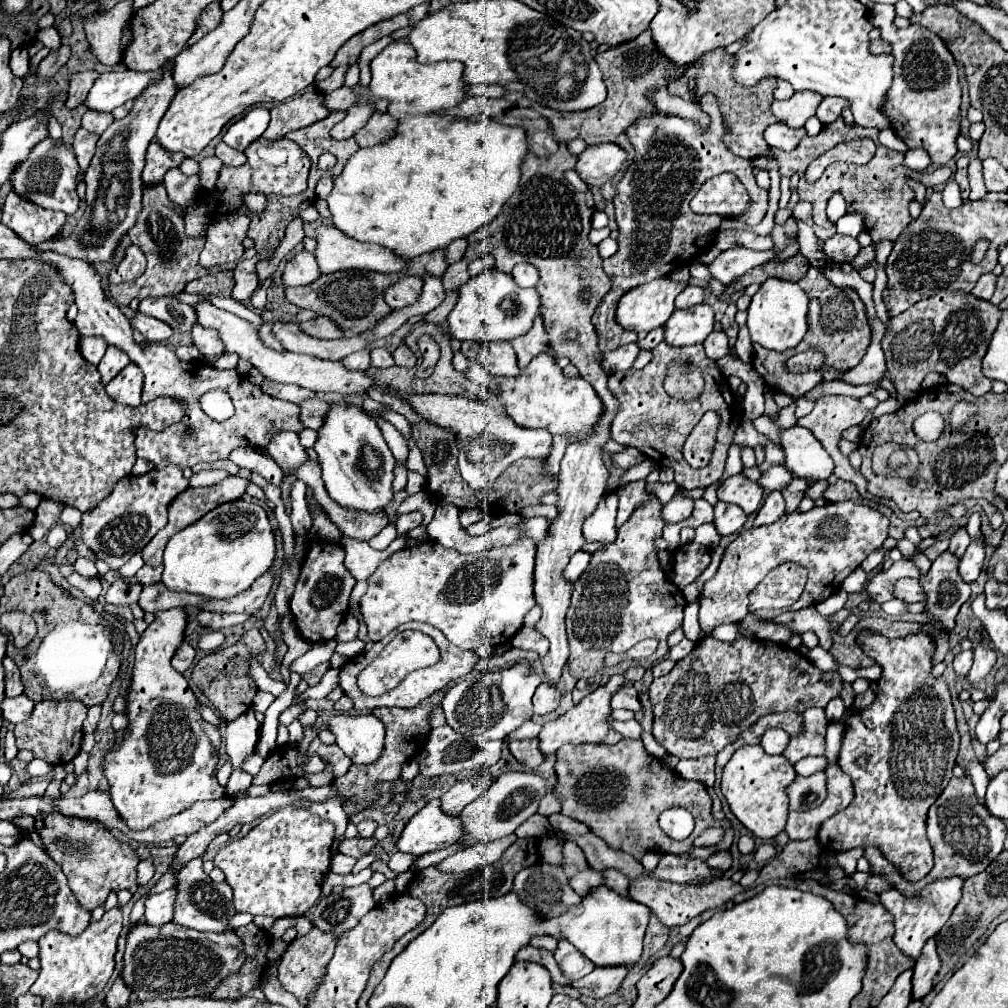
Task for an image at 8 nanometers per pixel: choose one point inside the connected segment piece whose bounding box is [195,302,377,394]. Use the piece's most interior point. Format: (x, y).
(242, 338)

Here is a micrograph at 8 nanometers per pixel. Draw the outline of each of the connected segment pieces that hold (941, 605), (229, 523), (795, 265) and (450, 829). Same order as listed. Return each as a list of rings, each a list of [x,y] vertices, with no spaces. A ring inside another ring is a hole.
[[[943,552],[927,574],[919,578],[925,592],[925,612],[929,614],[929,626],[943,632],[955,628],[955,616],[963,602],[971,598],[971,586],[959,580],[959,558],[951,552]]]
[[[251,500],[227,502],[207,512],[201,520],[197,520],[195,524],[187,526],[185,530],[171,537],[163,554],[165,570],[163,570],[161,582],[175,592],[189,592],[189,594],[199,594],[205,598],[229,600],[241,594],[243,590],[247,590],[259,576],[263,576],[269,570],[273,558],[275,558],[275,534],[271,530],[265,510]]]
[[[797,254],[797,256],[793,256],[791,260],[785,260],[785,262],[773,260],[771,264],[761,264],[759,268],[753,268],[749,272],[745,272],[739,280],[727,284],[727,290],[725,290],[725,294],[721,298],[727,298],[735,290],[747,288],[753,282],[763,284],[767,278],[781,278],[781,280],[797,282],[797,280],[801,280],[807,274],[807,270],[809,270],[809,262],[801,254]]]
[[[429,800],[403,828],[397,840],[397,850],[421,856],[455,844],[459,832],[459,818],[445,816],[439,808],[439,800]]]

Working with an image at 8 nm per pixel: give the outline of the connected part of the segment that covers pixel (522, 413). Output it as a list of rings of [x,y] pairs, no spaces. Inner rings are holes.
[[[537,356],[531,360],[531,364],[527,366],[527,370],[521,370],[521,374],[517,378],[495,378],[501,384],[501,404],[505,408],[505,412],[515,420],[515,424],[523,426],[523,428],[545,428],[551,434],[559,434],[559,436],[567,436],[569,440],[585,440],[597,426],[597,422],[601,420],[603,414],[603,402],[597,396],[597,392],[593,390],[593,386],[589,382],[585,382],[583,378],[565,378],[561,368],[555,366],[555,358],[551,356]]]

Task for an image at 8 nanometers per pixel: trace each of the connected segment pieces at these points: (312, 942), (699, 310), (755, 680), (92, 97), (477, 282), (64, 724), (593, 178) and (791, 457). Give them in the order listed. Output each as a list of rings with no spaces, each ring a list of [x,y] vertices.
[[[311,928],[309,934],[295,938],[287,946],[287,950],[279,962],[279,980],[281,980],[283,988],[287,992],[291,992],[303,1006],[307,1004],[307,996],[315,988],[315,984],[325,974],[325,964],[327,964],[327,960],[331,960],[335,946],[337,946],[337,936],[333,932],[321,932],[319,928]]]
[[[697,304],[689,310],[675,310],[665,322],[665,342],[669,346],[703,344],[713,332],[713,310],[709,304]]]
[[[707,638],[701,640],[691,650],[691,654],[679,660],[667,676],[653,680],[649,688],[649,700],[653,704],[655,716],[655,738],[667,748],[671,756],[677,758],[701,758],[717,754],[727,744],[735,742],[737,736],[751,724],[755,724],[761,716],[785,710],[803,712],[811,706],[825,708],[831,698],[837,698],[841,694],[841,688],[843,680],[835,670],[819,670],[797,650],[785,648],[785,644],[775,644],[759,638],[739,638],[735,644],[727,644],[717,638]]]
[[[119,70],[119,72],[103,72],[93,88],[85,98],[85,106],[97,112],[111,112],[113,108],[125,104],[127,100],[135,100],[147,84],[159,80],[161,72],[133,72],[133,70]]]
[[[485,270],[475,278],[469,278],[469,282],[465,282],[459,288],[459,300],[455,304],[455,308],[449,312],[447,316],[447,324],[449,324],[449,334],[455,340],[475,340],[477,344],[485,346],[491,342],[511,342],[517,336],[523,336],[531,330],[533,320],[541,314],[541,298],[537,294],[535,288],[519,288],[513,280],[511,274],[503,274],[499,270]]]
[[[45,700],[35,704],[31,716],[15,726],[15,738],[17,738],[17,748],[19,750],[33,750],[35,758],[41,758],[49,764],[65,764],[71,762],[77,752],[79,744],[83,738],[81,724],[87,716],[87,706],[79,702],[67,702],[67,700]]]
[[[613,142],[595,144],[595,146],[587,146],[577,156],[575,172],[589,188],[593,188],[593,186],[605,184],[617,172],[621,172],[625,166],[625,160],[627,160],[627,154],[617,144]]]
[[[793,426],[781,436],[785,462],[791,472],[795,472],[797,476],[811,476],[817,480],[825,480],[833,474],[833,460],[809,430]]]

